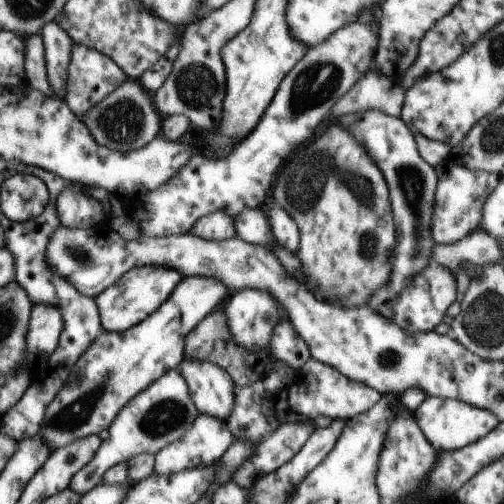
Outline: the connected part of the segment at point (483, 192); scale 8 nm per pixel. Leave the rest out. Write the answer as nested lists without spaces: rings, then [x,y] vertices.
[[[452,157],[435,166],[437,187],[435,190],[431,235],[435,244],[454,244],[479,228],[483,217],[483,206],[494,192],[499,175],[476,172],[456,164]]]

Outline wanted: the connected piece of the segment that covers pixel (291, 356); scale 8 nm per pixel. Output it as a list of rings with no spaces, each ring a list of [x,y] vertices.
[[[278,322],[271,336],[272,356],[284,360],[294,370],[299,370],[310,360],[310,352],[306,342],[296,334],[294,326],[286,322]]]

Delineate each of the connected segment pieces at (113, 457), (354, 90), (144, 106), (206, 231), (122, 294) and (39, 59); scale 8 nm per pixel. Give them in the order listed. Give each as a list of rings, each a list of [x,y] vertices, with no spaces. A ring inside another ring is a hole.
[[[180,370],[166,371],[164,376],[145,388],[119,413],[109,428],[108,439],[101,442],[94,458],[72,477],[70,489],[85,495],[102,482],[104,472],[112,466],[126,462],[140,453],[155,455],[164,447],[184,437],[199,413],[193,403],[187,380]]]
[[[370,70],[358,84],[355,84],[342,98],[339,98],[330,113],[337,118],[348,113],[381,110],[393,117],[399,117],[405,99],[404,90],[392,84],[387,76],[378,76]]]
[[[139,81],[123,82],[106,100],[96,104],[90,112],[80,117],[90,129],[98,144],[120,152],[135,151],[145,147],[159,135],[162,116],[156,110],[152,97]]]
[[[222,211],[201,216],[188,234],[207,241],[225,241],[237,236],[234,218]]]
[[[162,265],[136,266],[125,272],[112,286],[94,298],[103,330],[124,332],[136,327],[173,294],[181,278],[181,273]]]
[[[40,34],[25,38],[25,79],[35,89],[50,96],[50,83],[47,77],[45,52]]]

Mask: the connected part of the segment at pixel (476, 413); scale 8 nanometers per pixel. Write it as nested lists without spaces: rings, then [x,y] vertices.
[[[426,397],[412,415],[428,442],[437,451],[463,449],[465,446],[484,438],[499,423],[497,416],[494,416],[493,412],[470,406],[470,404],[466,404],[461,400],[438,397]]]

